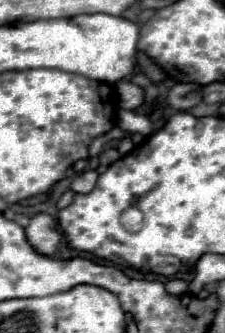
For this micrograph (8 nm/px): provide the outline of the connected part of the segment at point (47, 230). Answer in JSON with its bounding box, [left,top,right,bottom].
[25,213,61,257]

